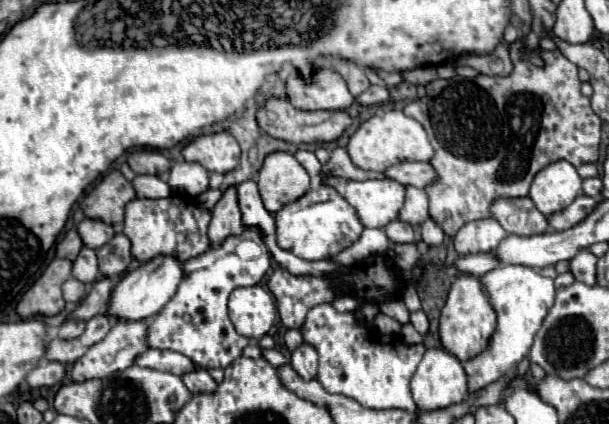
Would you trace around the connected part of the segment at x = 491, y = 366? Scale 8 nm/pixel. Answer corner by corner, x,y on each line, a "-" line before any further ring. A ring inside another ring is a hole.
500,265
482,275
482,283
492,301
492,307
498,313
498,327
490,337
486,349
464,363
470,393
488,387
500,377
506,377
516,371
518,363
528,355
532,347
532,337
540,329
548,309
554,305
556,299
554,281
526,265

